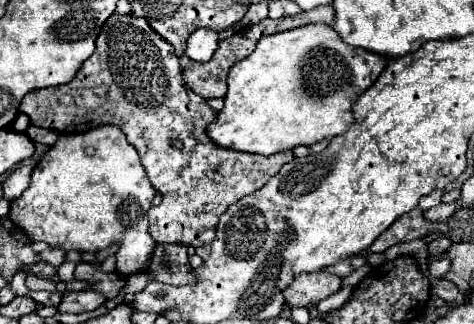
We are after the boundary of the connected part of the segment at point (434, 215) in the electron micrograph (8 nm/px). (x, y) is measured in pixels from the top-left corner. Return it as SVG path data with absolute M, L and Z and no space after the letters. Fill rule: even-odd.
M454 201L454 203L448 203L448 205L444 205L444 203L440 203L438 207L432 207L432 209L428 209L428 211L424 211L422 215L424 215L424 219L428 219L428 221L434 221L434 223L442 223L442 221L446 221L454 211L456 211L456 207L458 207L458 203Z

